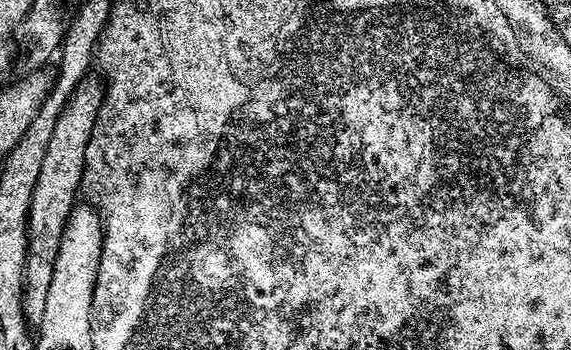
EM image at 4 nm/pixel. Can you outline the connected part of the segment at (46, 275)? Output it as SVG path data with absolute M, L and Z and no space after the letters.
M95 74L84 77L84 81L74 90L70 102L62 110L54 126L50 146L46 146L46 159L38 174L38 186L34 188L28 211L28 261L24 267L24 317L29 325L38 326L42 313L46 310L46 290L50 290L50 280L54 278L54 266L58 258L58 248L62 246L62 234L72 209L78 203L84 183L86 148L95 130L96 120L102 115L106 84Z

